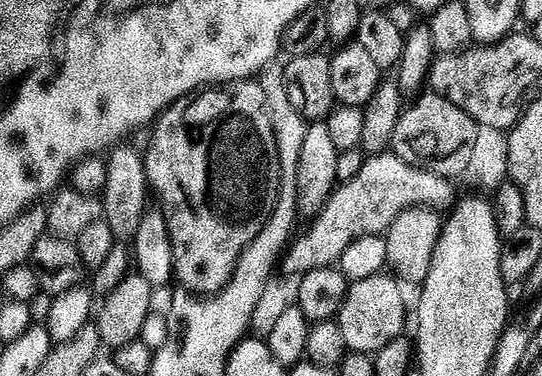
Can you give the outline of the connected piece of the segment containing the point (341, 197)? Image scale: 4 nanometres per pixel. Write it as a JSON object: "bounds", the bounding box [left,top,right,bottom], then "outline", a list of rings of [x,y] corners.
{"bounds":[284,153,444,277],"outline":[[[383,153],[369,156],[365,165],[360,169],[360,173],[356,173],[356,177],[352,177],[352,181],[341,184],[326,202],[326,206],[317,212],[315,219],[318,220],[311,225],[310,231],[304,232],[302,236],[299,234],[293,240],[292,246],[285,252],[284,265],[286,261],[286,267],[294,274],[294,277],[301,277],[312,269],[335,266],[341,260],[344,249],[348,249],[348,245],[352,245],[352,241],[369,235],[385,236],[386,232],[390,230],[392,221],[396,221],[396,217],[400,217],[402,211],[408,210],[409,207],[437,204],[437,199],[442,195],[442,186],[444,183],[439,176],[428,173],[419,167],[408,165],[396,154]]]}

